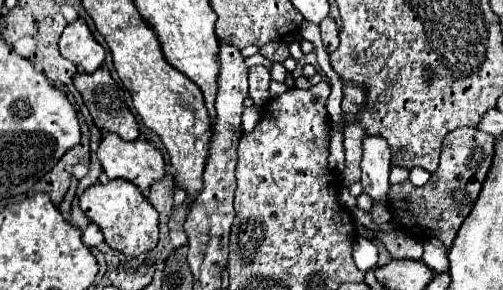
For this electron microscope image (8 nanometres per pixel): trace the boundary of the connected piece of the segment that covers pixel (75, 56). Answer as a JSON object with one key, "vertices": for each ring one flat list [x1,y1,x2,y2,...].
{"vertices":[[78,18,76,22,68,24,60,38,60,54,80,66,78,70,92,74,98,66,102,66,106,52,104,48,94,40,92,32,88,30,86,22]]}

